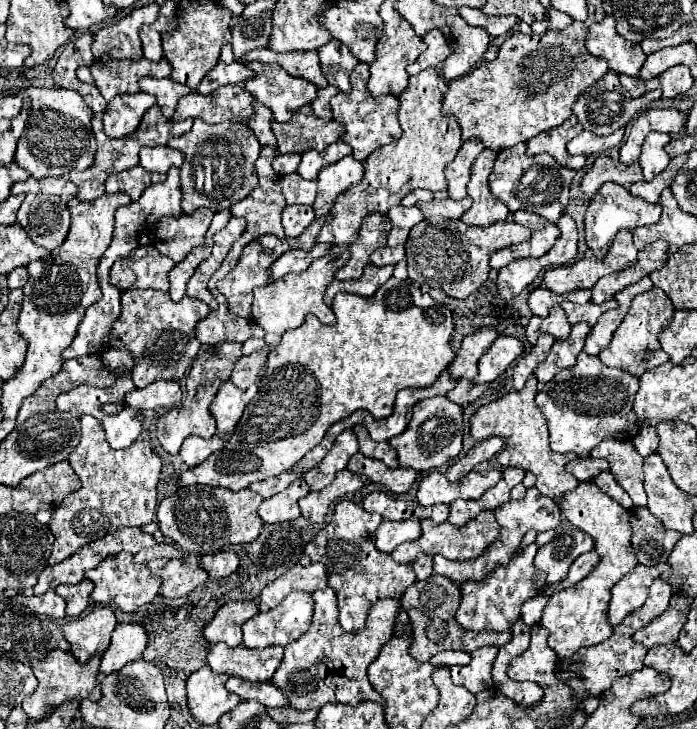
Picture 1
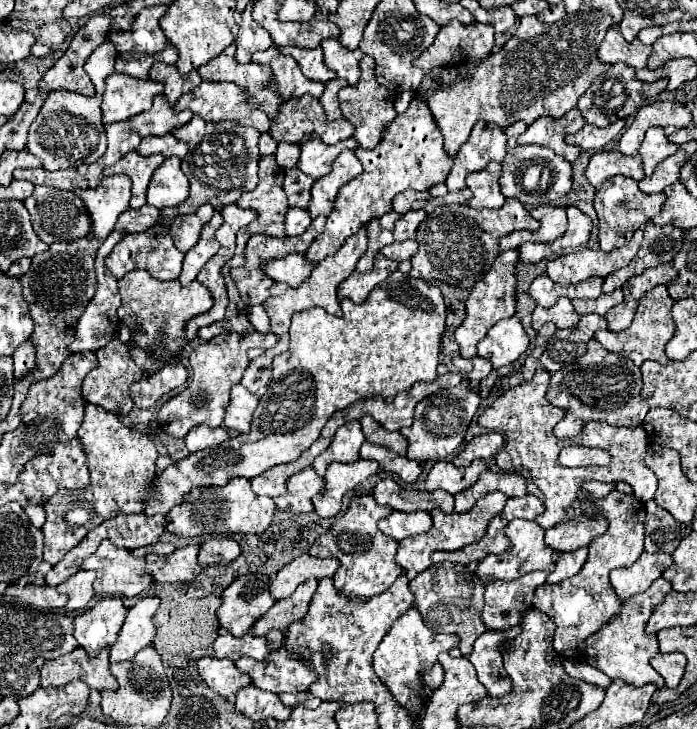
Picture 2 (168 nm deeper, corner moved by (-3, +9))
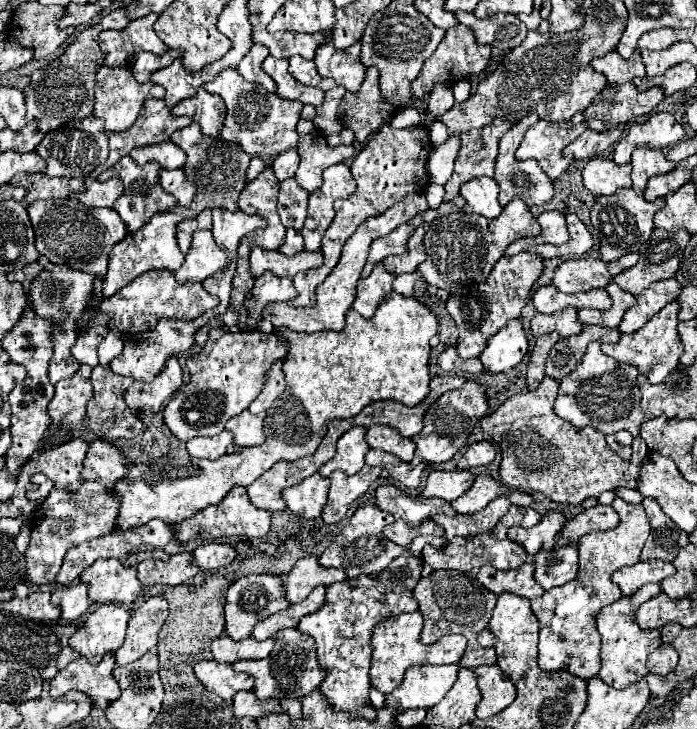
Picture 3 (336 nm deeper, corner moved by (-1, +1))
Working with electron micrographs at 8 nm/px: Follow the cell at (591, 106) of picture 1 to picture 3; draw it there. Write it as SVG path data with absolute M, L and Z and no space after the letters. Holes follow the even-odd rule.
M633 83L607 85L601 97L597 97L589 109L585 109L585 119L589 129L605 131L619 123L631 123L641 115L649 115L663 99L661 87L651 87L647 91L637 91Z

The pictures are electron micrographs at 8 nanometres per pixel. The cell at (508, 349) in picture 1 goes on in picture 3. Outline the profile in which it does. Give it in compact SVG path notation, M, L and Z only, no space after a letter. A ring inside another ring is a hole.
M519 319L509 321L501 333L493 335L485 351L479 355L483 367L491 373L501 373L515 367L527 353L527 335Z

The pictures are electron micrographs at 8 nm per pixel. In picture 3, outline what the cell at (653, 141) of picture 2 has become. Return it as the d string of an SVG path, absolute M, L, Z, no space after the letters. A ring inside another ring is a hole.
M649 147L635 149L633 157L631 157L631 165L633 165L631 179L633 179L635 191L643 191L649 177L669 173L675 167L671 161L667 161L667 157L663 155L661 149L649 149Z

